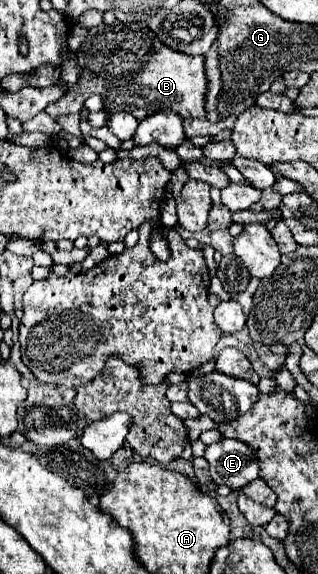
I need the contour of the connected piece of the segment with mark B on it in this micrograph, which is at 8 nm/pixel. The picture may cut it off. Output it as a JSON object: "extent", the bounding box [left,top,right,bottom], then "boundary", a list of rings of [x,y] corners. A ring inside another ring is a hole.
{"extent":[45,22,207,120],"boundary":[[[121,22],[121,40],[85,40],[77,52],[83,78],[73,86],[61,102],[53,102],[45,112],[53,118],[77,114],[81,102],[91,94],[99,94],[109,112],[129,112],[137,120],[161,110],[173,110],[181,118],[207,118],[207,74],[205,56],[187,56],[169,50],[145,22]]]}

